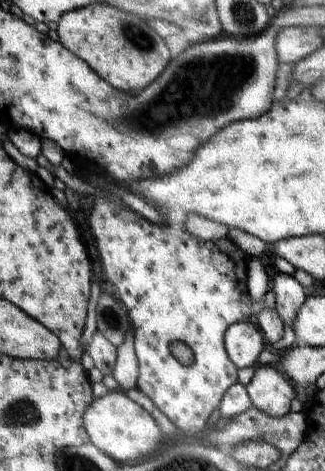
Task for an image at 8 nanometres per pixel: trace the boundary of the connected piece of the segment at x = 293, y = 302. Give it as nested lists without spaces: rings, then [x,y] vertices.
[[[276,272],[273,290],[276,293],[275,310],[277,314],[284,325],[292,327],[296,314],[308,294],[304,293],[304,288],[294,276],[289,276],[282,272]]]

